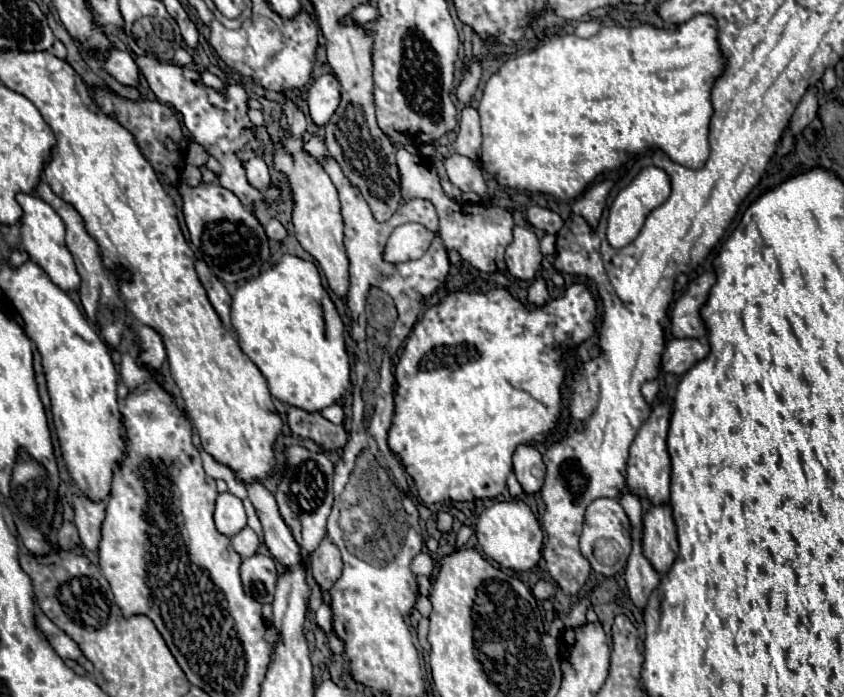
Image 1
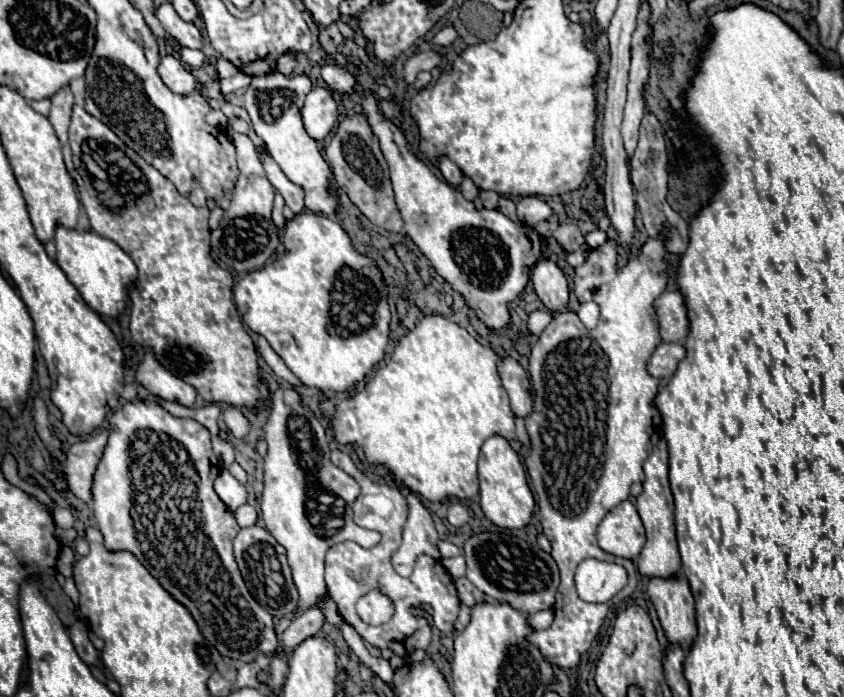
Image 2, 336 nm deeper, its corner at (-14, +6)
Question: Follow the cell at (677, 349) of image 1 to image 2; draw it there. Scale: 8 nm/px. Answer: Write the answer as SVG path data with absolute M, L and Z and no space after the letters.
M660 343L648 359L648 373L656 379L670 379L678 363L686 357L686 349L678 343Z

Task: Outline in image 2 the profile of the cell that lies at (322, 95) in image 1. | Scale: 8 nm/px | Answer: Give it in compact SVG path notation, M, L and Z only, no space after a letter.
M326 87L312 89L302 107L302 121L304 121L306 133L312 139L322 141L332 131L336 117L338 117L336 101L334 101L330 89L326 89Z

